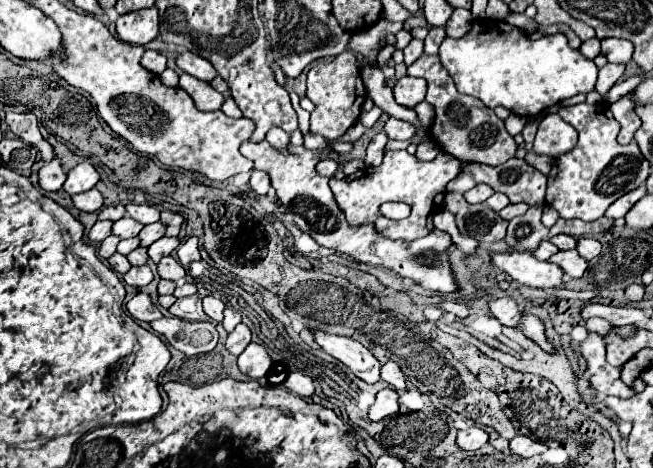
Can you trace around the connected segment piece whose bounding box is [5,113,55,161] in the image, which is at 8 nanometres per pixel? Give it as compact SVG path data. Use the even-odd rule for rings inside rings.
M7 113L5 117L9 129L15 133L15 137L23 139L25 143L31 143L39 149L43 161L51 161L55 157L53 147L43 139L39 127L37 127L37 117L33 113Z

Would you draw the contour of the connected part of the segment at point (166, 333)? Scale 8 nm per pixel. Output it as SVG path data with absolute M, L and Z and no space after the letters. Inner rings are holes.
M161 317L157 321L151 321L151 327L169 345L189 357L213 351L219 341L215 325L207 321L183 321L177 317Z

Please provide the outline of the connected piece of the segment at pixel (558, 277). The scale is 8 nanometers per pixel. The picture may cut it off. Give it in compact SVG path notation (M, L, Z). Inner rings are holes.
M505 251L491 253L491 259L497 267L501 267L511 279L521 285L549 289L563 285L563 273L557 265L549 261L535 259L529 251Z

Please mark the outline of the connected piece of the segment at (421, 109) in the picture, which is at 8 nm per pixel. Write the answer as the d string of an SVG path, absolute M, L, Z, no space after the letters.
M423 101L423 103L419 103L419 105L415 107L415 113L417 113L421 125L429 129L431 123L433 123L433 119L435 119L435 111L433 111L433 107L431 107L427 101Z

